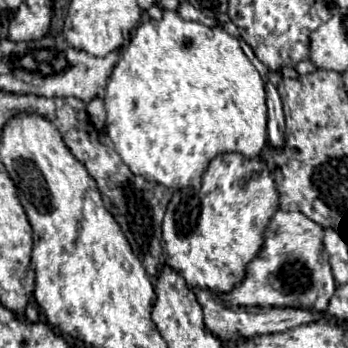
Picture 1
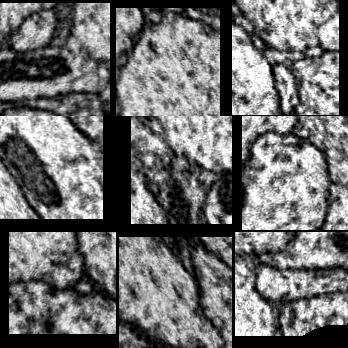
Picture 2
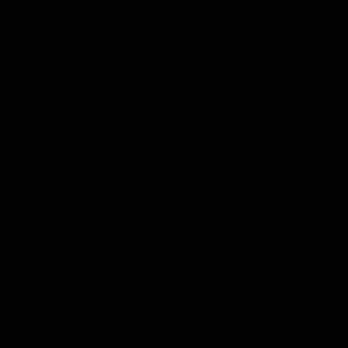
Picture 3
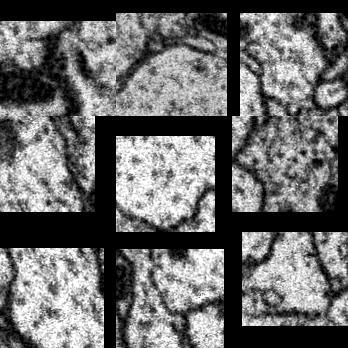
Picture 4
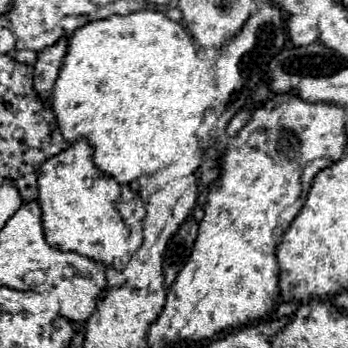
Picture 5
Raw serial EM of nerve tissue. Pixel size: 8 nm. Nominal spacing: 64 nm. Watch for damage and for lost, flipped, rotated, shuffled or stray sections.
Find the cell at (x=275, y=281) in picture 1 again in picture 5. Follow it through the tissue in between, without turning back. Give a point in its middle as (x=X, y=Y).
(x=17, y=259)

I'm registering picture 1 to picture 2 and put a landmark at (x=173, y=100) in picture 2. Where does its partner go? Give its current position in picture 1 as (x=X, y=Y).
(x=166, y=97)

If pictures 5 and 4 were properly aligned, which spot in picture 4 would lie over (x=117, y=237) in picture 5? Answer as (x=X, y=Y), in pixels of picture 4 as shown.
(x=178, y=275)

